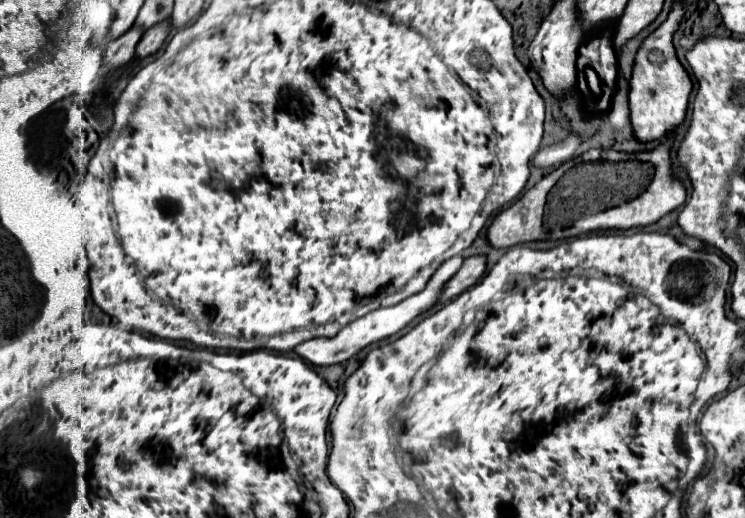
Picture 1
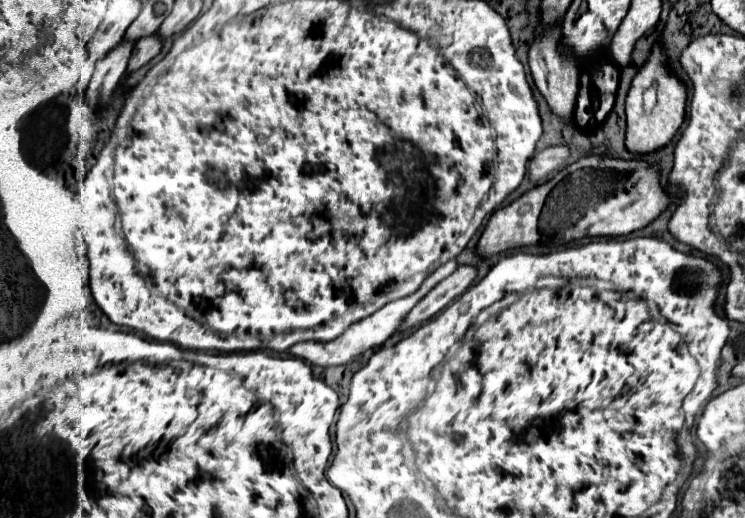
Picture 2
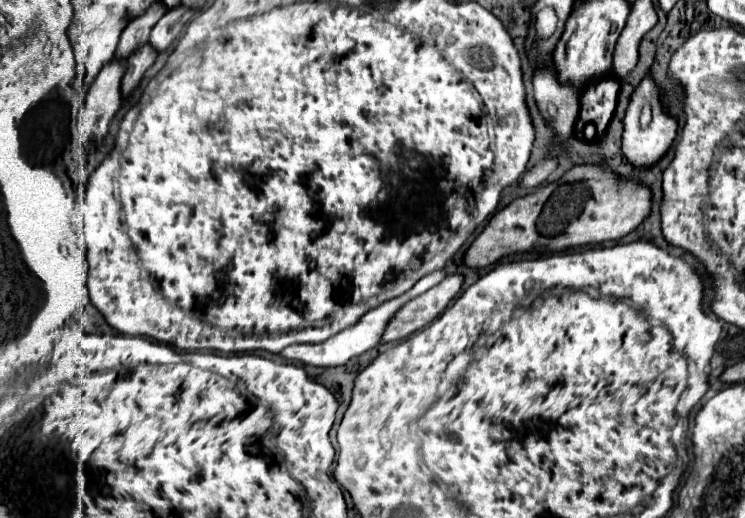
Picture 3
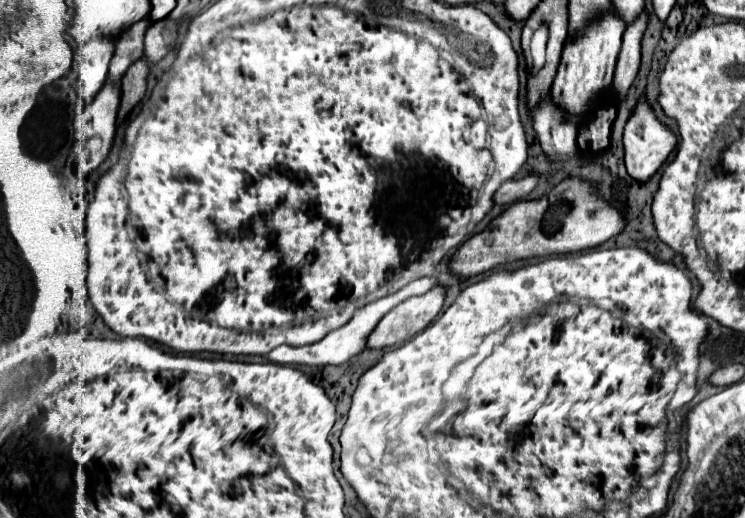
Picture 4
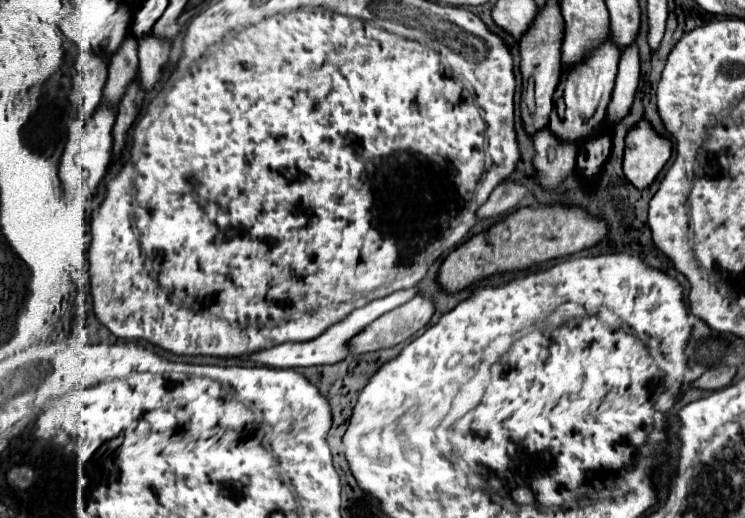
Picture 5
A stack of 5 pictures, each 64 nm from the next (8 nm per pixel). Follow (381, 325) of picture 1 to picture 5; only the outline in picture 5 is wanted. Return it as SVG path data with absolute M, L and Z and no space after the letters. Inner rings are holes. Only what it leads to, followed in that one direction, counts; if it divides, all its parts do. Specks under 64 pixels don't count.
M416 286L414 288L408 288L408 290L400 290L400 292L394 292L386 298L378 298L362 308L356 308L352 310L344 320L332 324L328 330L324 330L320 336L312 338L312 340L306 340L306 342L284 342L284 344L276 344L272 348L264 348L264 350L258 350L258 352L252 352L252 354L244 354L242 358L244 360L250 360L254 364L262 364L262 366L272 366L272 368L300 368L300 366L316 366L316 364L334 364L336 360L344 360L348 356L348 340L352 336L356 336L356 332L360 332L360 328L366 328L368 324L372 324L372 320L380 318L384 312L390 312L392 308L412 300L416 296Z

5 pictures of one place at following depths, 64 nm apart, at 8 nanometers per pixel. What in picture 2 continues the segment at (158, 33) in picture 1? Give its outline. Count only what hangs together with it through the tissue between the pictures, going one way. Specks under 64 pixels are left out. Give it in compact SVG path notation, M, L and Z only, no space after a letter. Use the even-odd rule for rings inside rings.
M156 34L150 36L150 38L138 40L134 44L134 50L132 50L132 56L130 56L130 62L128 62L128 74L146 66L160 52L160 48L162 48L162 44L160 44L160 38Z

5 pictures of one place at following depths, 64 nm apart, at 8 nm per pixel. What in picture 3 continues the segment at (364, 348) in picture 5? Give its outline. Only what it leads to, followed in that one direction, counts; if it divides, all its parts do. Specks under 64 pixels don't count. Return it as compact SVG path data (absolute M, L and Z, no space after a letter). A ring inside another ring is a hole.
M460 274L446 276L438 286L430 288L422 296L412 298L408 304L404 304L388 320L380 342L384 344L384 342L404 340L404 338L412 336L414 332L422 330L424 326L428 326L430 322L434 322L446 310L448 302L460 292L462 280L464 278Z

